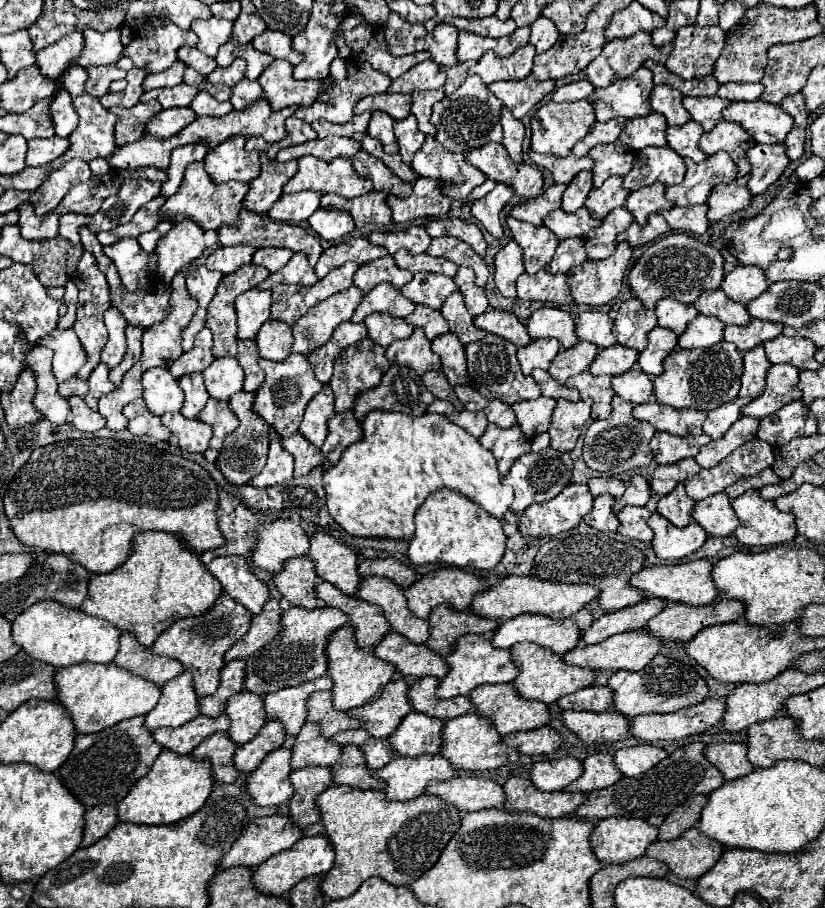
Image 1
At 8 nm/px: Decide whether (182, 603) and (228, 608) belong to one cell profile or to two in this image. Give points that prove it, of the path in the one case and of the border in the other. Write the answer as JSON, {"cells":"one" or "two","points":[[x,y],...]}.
{"cells":"two","points":[[152,647],[155,640],[177,620],[206,614],[214,606],[217,598],[223,593]]}

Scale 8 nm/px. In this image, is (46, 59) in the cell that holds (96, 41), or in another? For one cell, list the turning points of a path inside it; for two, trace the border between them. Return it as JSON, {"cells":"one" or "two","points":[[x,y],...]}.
{"cells":"two","points":[[68,67],[68,65],[75,58],[78,58],[78,55],[81,55],[82,47],[84,47],[84,36],[82,31]]}

